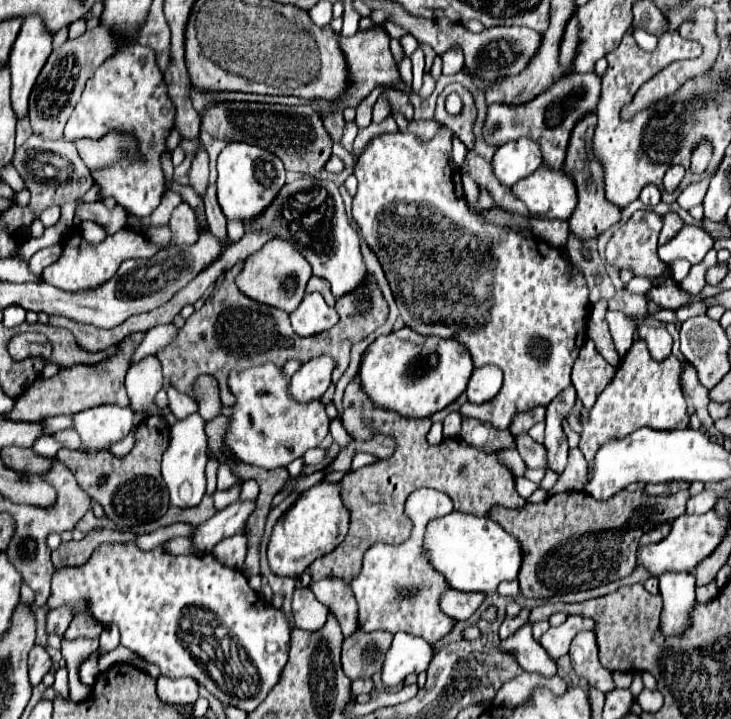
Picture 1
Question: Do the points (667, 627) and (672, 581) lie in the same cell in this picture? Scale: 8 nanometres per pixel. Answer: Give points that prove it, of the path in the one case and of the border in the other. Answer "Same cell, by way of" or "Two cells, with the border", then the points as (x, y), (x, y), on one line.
Same cell, by way of (671, 604)

